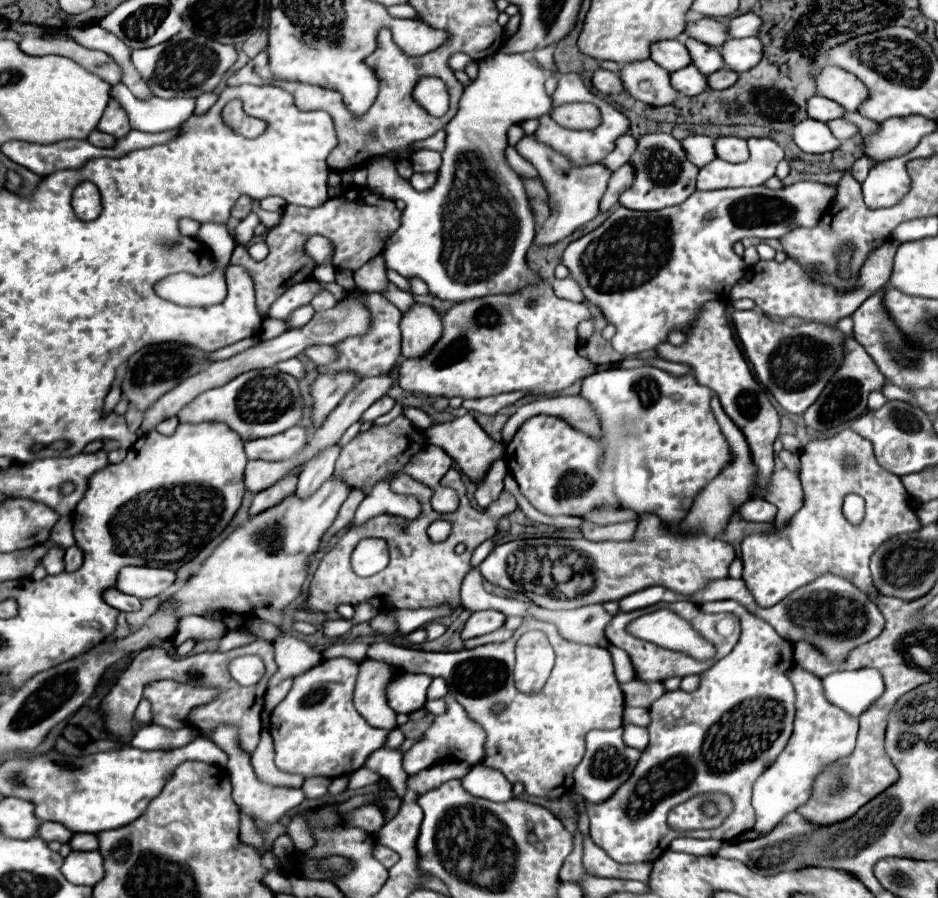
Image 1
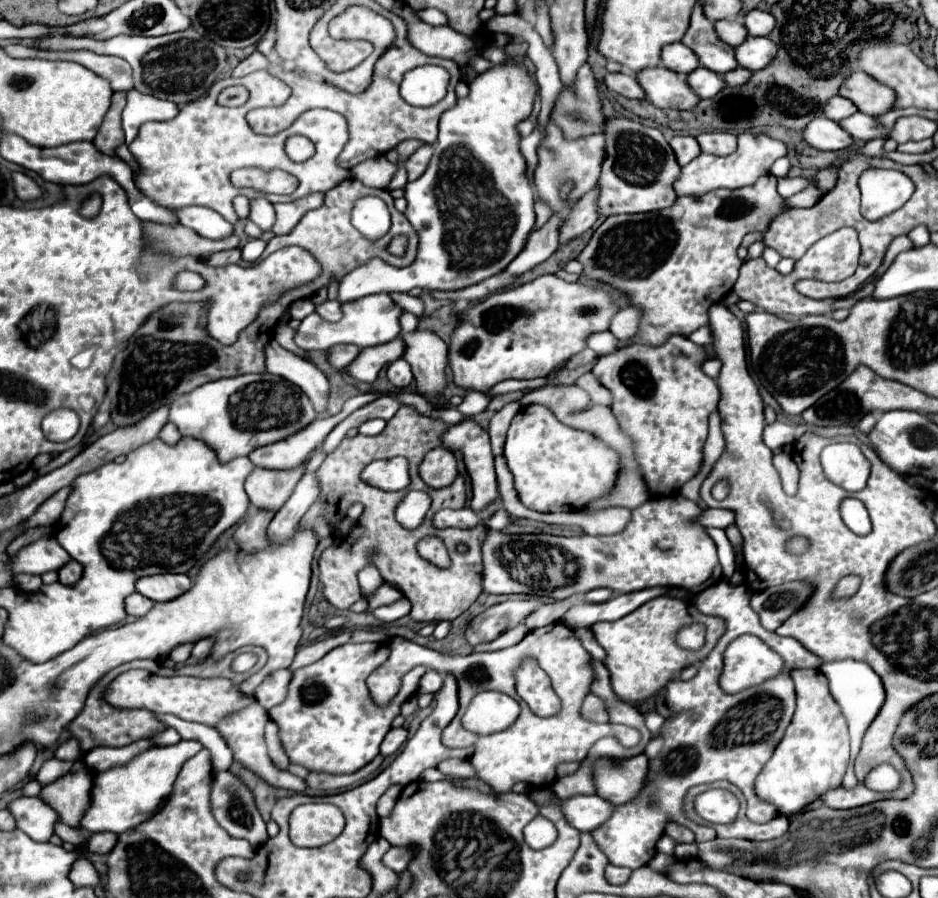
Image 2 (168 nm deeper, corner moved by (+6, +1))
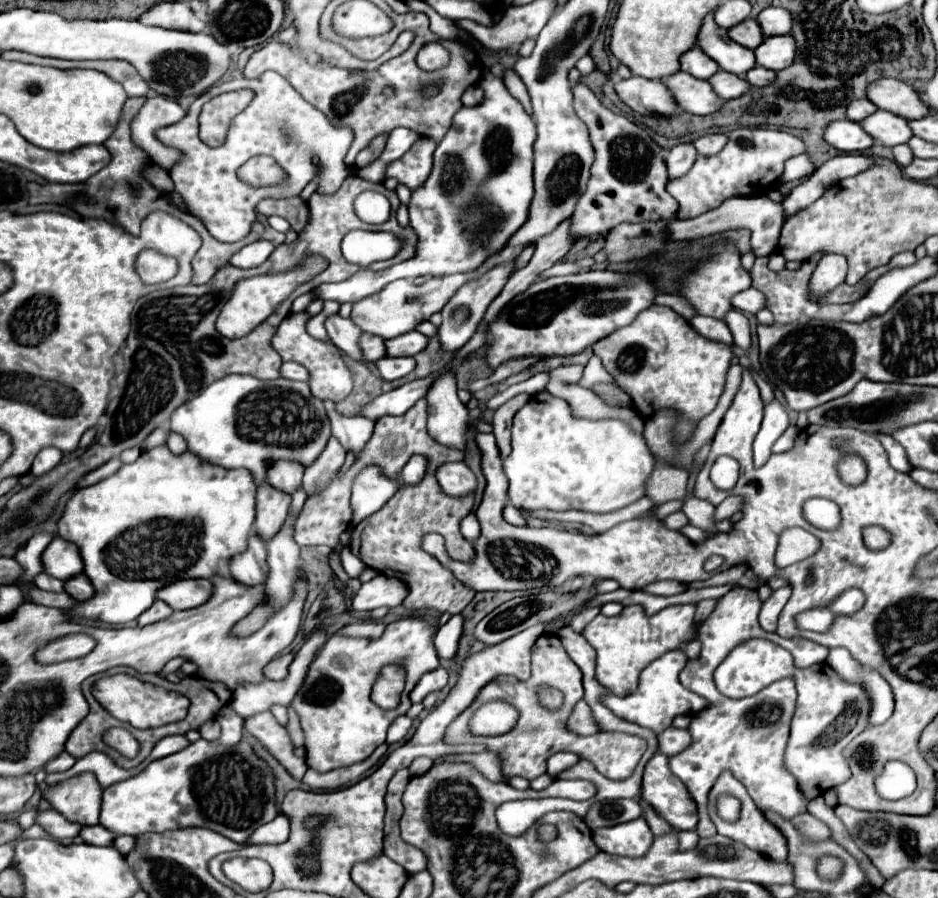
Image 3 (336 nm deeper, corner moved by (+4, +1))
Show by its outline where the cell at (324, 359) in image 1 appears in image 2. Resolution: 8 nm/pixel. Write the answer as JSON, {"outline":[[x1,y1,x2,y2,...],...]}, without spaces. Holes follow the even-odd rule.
{"outline":[[336,345,336,347,328,349,328,363,336,369,342,369,358,355,358,351,360,349,356,345]]}

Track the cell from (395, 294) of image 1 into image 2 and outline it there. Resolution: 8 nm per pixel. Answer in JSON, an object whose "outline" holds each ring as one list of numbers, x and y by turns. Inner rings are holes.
{"outline":[[404,311,404,313,400,315,400,327,402,327,402,331,404,331,404,333,408,333,408,331,414,331,414,329,418,327,418,317,416,317,414,313,408,313,408,311]]}

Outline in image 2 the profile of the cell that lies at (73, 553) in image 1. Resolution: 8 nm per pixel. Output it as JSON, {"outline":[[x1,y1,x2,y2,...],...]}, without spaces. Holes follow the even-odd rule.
{"outline":[[72,559,72,561,68,561,68,565,64,565,58,573,60,573,60,583,72,585,72,583,76,583,76,581,80,579,80,575,82,575,82,565,80,565,76,559]]}

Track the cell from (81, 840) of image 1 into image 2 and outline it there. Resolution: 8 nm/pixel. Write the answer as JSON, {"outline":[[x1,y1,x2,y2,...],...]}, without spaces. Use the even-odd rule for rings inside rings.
{"outline":[[94,833,88,839,86,851,90,853,98,853,98,855,106,855,116,843,116,833]]}

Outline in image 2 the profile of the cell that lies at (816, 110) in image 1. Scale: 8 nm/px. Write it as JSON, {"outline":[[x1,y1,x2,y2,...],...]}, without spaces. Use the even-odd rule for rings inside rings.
{"outline":[[832,97,826,105,824,105,824,117,828,117,828,119,832,119,832,121,842,121,842,119,846,119,846,117,850,117,852,113,856,113,858,109,854,107,854,103,852,101,848,101,848,99,844,99,844,97]]}

